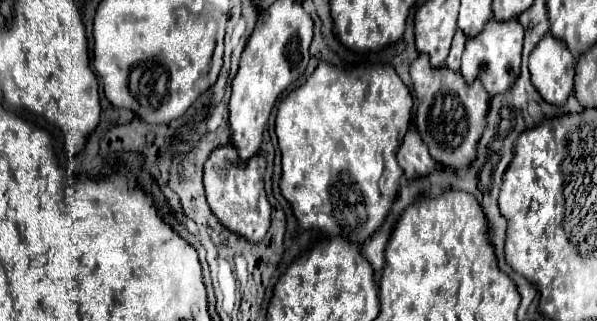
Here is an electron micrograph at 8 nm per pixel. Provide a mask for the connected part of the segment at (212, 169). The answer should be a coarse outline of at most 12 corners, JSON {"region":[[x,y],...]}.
{"region":[[215,149],[203,185],[211,211],[251,243],[271,205],[265,157]]}

